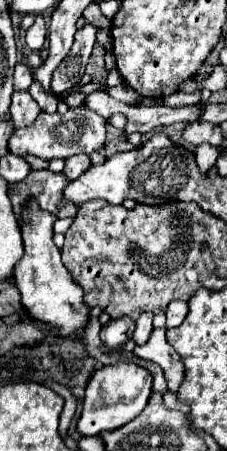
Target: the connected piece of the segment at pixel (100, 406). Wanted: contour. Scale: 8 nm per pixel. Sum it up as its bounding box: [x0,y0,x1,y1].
[77,361,151,435]

